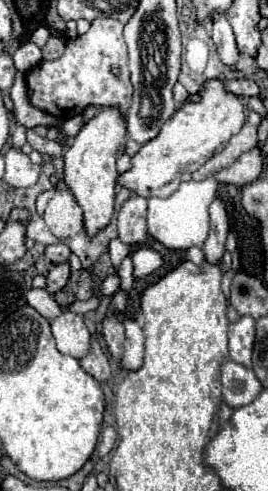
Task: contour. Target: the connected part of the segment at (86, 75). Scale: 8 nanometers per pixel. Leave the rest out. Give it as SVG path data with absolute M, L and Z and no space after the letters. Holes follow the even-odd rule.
M111 17L95 19L85 35L65 41L65 53L59 59L41 59L31 71L27 71L25 81L31 103L59 121L83 113L89 105L117 107L121 115L125 115L127 107L131 107L133 85L129 81L123 23ZM113 67L119 69L119 77L111 73Z

